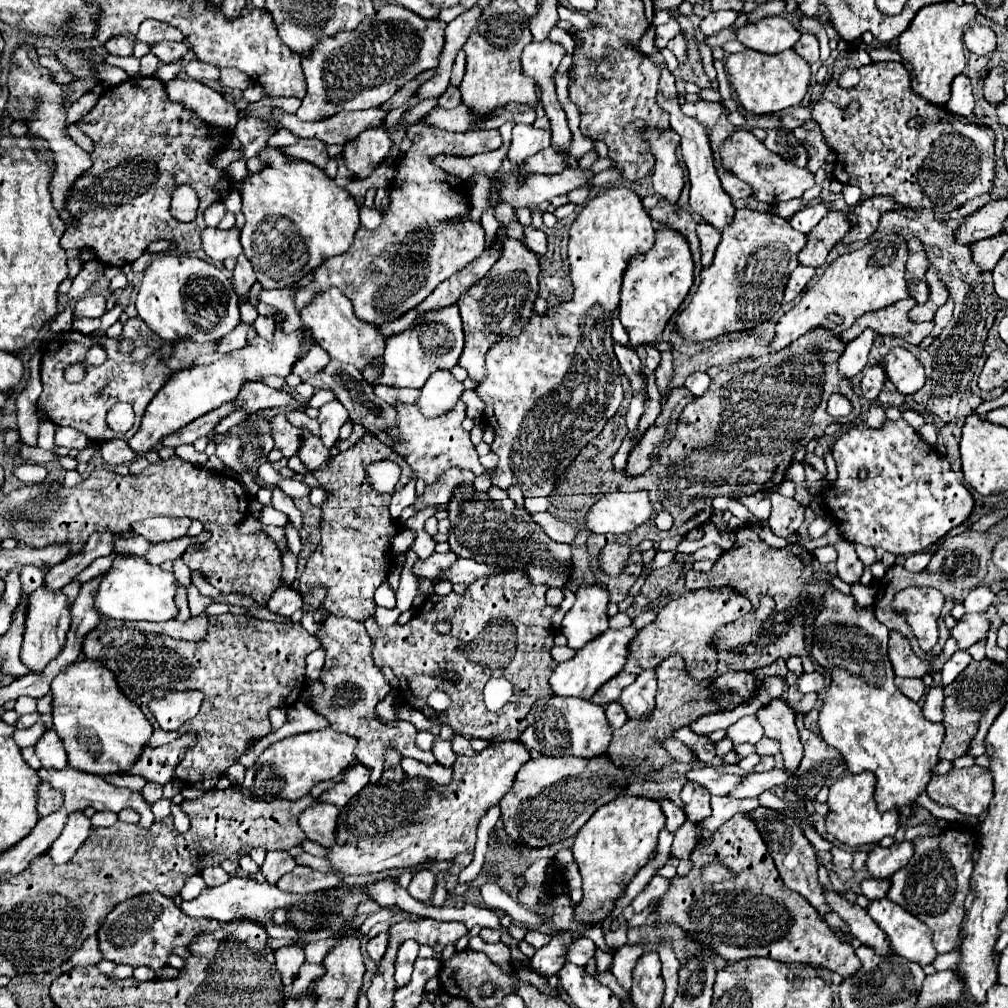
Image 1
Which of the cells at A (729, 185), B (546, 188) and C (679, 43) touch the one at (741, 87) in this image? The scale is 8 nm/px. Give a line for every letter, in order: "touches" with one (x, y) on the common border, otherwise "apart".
A: apart
B: apart
C: apart

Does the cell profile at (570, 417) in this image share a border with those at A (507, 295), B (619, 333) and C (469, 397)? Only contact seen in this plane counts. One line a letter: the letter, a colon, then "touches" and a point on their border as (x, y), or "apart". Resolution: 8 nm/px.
A: touches (498, 342)
B: touches (611, 325)
C: touches (483, 401)

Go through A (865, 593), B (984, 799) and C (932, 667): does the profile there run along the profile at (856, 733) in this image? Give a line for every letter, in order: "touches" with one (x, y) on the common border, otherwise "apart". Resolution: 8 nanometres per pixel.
A: touches (855, 600)
B: touches (927, 782)
C: touches (889, 656)

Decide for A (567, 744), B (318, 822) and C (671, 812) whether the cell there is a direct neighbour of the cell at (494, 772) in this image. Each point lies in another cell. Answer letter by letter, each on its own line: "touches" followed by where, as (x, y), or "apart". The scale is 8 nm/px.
A: touches (525, 746)
B: touches (335, 830)
C: apart

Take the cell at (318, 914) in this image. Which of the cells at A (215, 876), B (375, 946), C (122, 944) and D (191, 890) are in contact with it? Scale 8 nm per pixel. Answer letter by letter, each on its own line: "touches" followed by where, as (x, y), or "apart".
A: touches (218, 885)
B: apart
C: touches (199, 917)
D: touches (196, 895)

